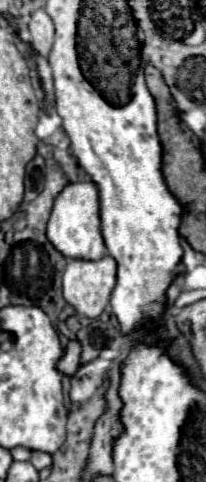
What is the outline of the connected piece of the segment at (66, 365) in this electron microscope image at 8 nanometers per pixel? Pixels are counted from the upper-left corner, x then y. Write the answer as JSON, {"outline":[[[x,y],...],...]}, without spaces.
{"outline":[[[71,340],[63,358],[57,362],[57,370],[65,376],[73,376],[79,370],[79,356],[81,356],[81,344],[77,340]]]}

